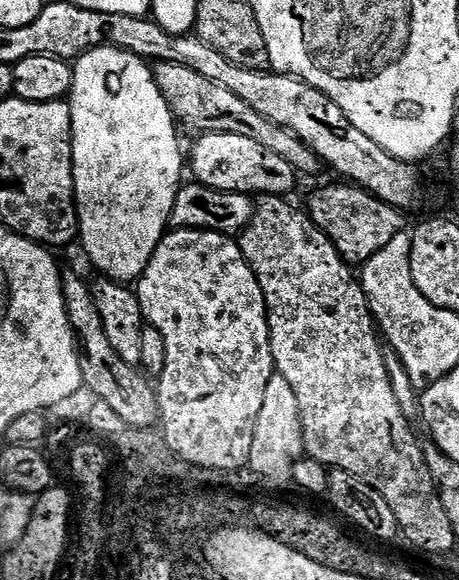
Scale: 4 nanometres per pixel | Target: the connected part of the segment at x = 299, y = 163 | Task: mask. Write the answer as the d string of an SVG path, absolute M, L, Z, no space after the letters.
M158 61L154 65L154 76L158 91L162 91L173 117L181 126L189 125L200 133L225 133L254 139L257 143L262 143L262 147L282 155L282 159L286 159L286 163L290 163L290 167L294 167L300 175L312 173L318 166L316 152L306 147L306 143L302 143L294 131L286 131L286 127L270 123L270 119L266 119L266 115L258 115L250 103L245 103L238 99L238 95L226 91L226 87L218 87L218 83L198 75L198 71L190 71L190 67L182 67L178 63Z

